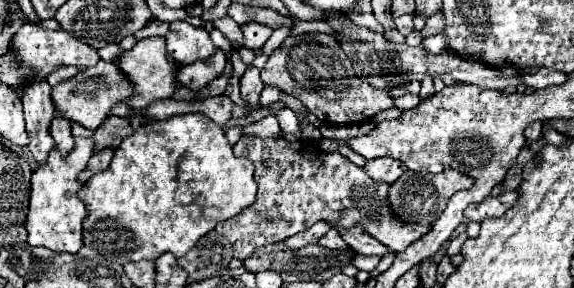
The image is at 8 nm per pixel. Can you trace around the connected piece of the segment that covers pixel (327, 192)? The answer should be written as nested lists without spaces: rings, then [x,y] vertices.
[[[242,136],[234,144],[234,156],[244,156],[252,160],[254,164],[254,180],[258,184],[256,200],[252,206],[248,206],[240,216],[224,220],[216,226],[216,232],[226,236],[228,242],[234,246],[234,258],[246,258],[250,256],[256,248],[268,246],[274,242],[282,242],[286,236],[298,234],[302,230],[308,230],[316,220],[328,220],[332,226],[352,226],[354,222],[360,222],[370,236],[374,236],[378,242],[386,244],[390,250],[400,252],[406,250],[412,242],[422,238],[424,234],[430,232],[430,226],[420,226],[420,224],[402,224],[394,220],[392,212],[388,212],[388,184],[376,182],[364,174],[362,168],[352,164],[348,158],[344,158],[338,152],[324,152],[318,146],[312,146],[312,142],[296,140],[288,142],[284,138],[256,138],[256,136]]]

